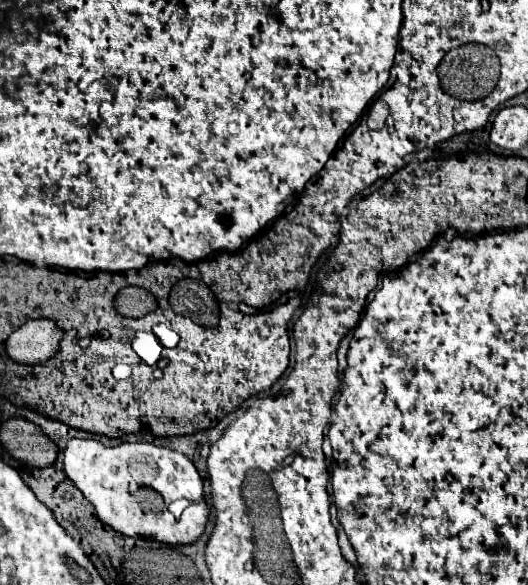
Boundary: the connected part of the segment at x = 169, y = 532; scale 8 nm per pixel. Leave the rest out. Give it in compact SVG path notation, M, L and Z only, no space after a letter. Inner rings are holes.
M71 439L63 451L63 463L65 475L95 505L97 517L121 535L155 539L165 545L191 545L207 527L209 507L203 497L201 475L185 455L169 447L155 447L151 443L107 447L91 439ZM175 499L191 501L187 519L175 519L167 509Z

